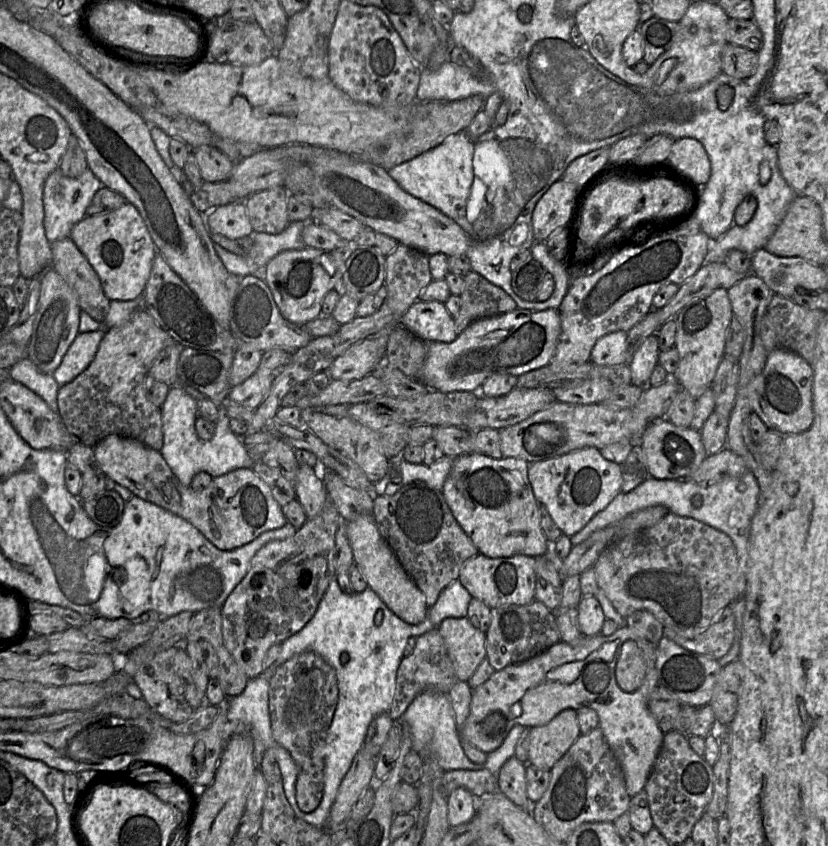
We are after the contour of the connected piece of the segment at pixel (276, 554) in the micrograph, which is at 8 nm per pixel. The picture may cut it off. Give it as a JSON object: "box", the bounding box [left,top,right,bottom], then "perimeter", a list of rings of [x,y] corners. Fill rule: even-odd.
{"box":[222,494,341,679],"perimeter":[[[327,494],[322,510],[290,538],[273,540],[264,545],[253,557],[249,571],[235,587],[222,606],[222,634],[224,643],[248,679],[261,675],[268,650],[274,644],[300,631],[314,616],[328,586],[335,578],[335,534],[341,522],[338,510]]]}

